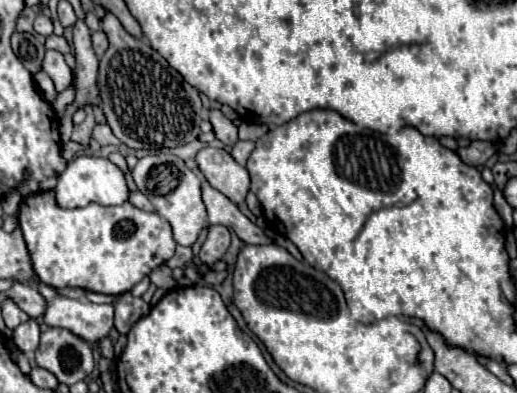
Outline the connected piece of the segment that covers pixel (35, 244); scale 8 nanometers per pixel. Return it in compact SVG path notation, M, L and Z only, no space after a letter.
M37 191L29 197L23 197L19 203L19 225L23 231L23 239L31 257L31 267L35 275L47 283L49 287L81 287L93 293L105 295L121 295L131 291L145 275L153 269L169 261L175 253L175 239L169 223L163 221L157 213L145 213L131 205L103 207L91 203L81 209L63 209L55 201L55 191Z

